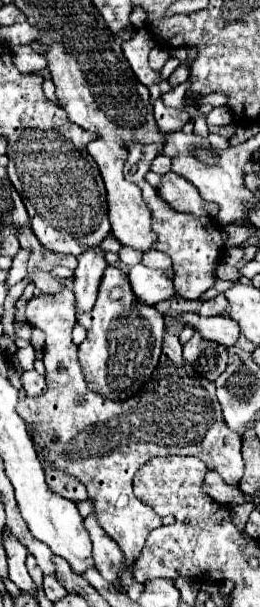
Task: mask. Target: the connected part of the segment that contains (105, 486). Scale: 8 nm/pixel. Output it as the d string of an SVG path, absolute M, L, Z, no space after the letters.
M62 288L58 296L40 294L38 298L32 298L26 306L26 322L44 330L46 334L44 364L46 364L48 390L38 398L22 398L18 404L18 414L26 422L34 424L36 442L42 448L42 452L46 452L46 456L50 456L50 460L54 460L58 468L62 468L64 472L78 476L78 480L88 488L88 496L94 498L96 514L102 528L124 552L124 560L118 570L118 578L122 578L128 566L140 556L148 534L154 528L162 526L162 518L132 494L132 478L138 472L138 468L142 468L152 456L168 456L168 454L196 456L210 470L216 470L226 484L238 486L238 480L242 478L244 470L240 452L242 438L236 432L230 432L230 428L226 428L220 404L216 400L214 384L202 376L196 376L190 364L186 364L186 360L182 358L182 344L176 334L166 332L158 368L152 372L144 388L126 402L114 402L86 388L84 374L78 364L78 346L72 342L72 328L76 324L76 316L74 316L74 294L68 288Z

